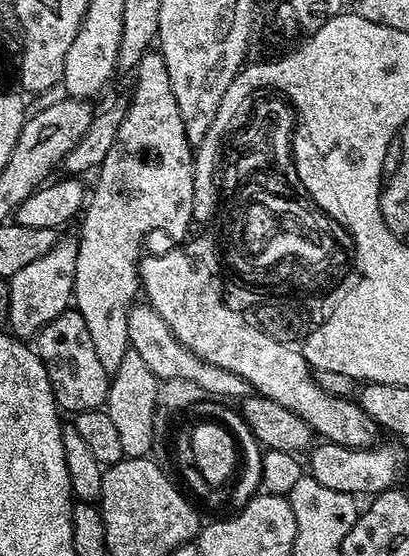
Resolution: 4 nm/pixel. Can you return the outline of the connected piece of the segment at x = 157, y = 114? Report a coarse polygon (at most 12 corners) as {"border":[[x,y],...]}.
{"border":[[148,50],[77,231],[74,307],[108,374],[150,232],[193,228],[193,146]]}

